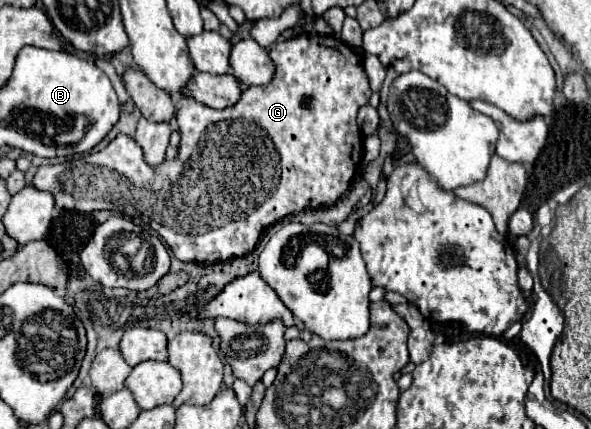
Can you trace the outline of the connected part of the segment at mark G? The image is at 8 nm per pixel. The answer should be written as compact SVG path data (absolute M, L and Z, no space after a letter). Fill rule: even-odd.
M302 33L274 43L268 55L276 65L272 81L264 87L248 87L232 107L212 109L188 97L176 99L176 121L180 125L182 141L174 163L166 161L164 167L152 171L152 167L144 163L138 143L120 133L96 153L86 153L74 161L38 167L32 185L52 193L56 207L60 209L82 213L108 209L120 211L128 217L140 217L160 237L164 237L180 261L212 265L250 253L262 231L272 223L308 207L330 207L346 193L364 153L356 113L358 107L368 103L372 93L360 53L340 39Z

